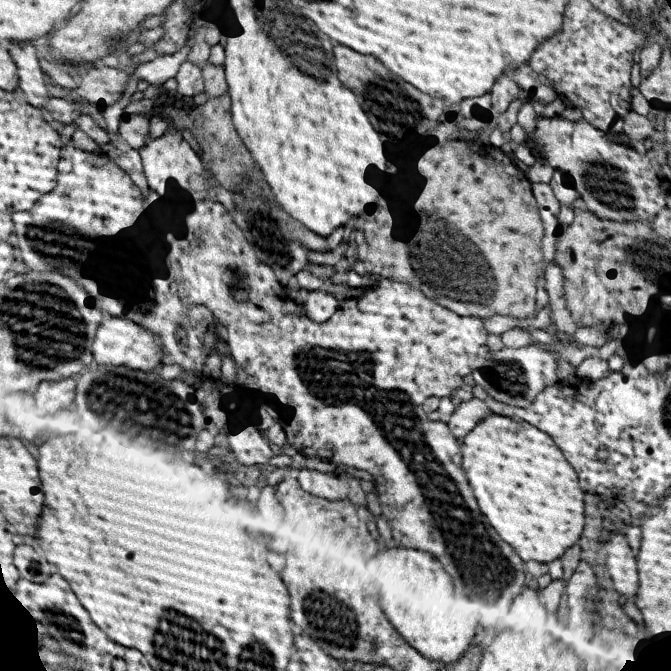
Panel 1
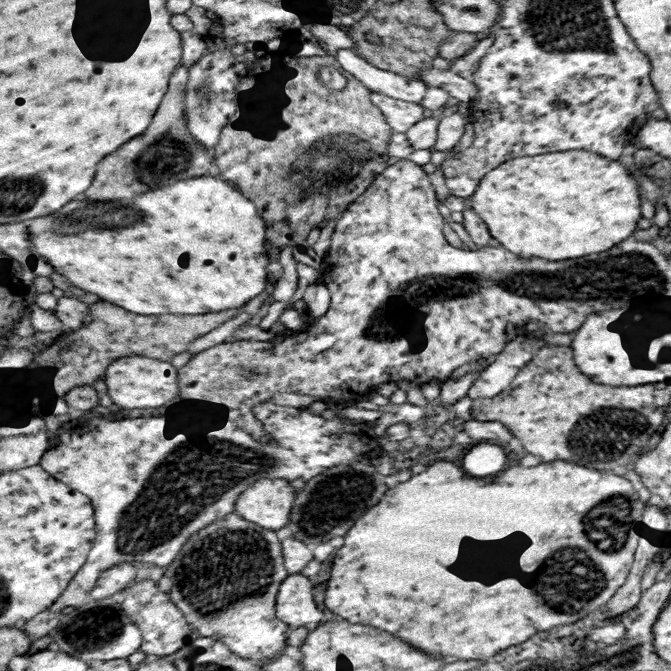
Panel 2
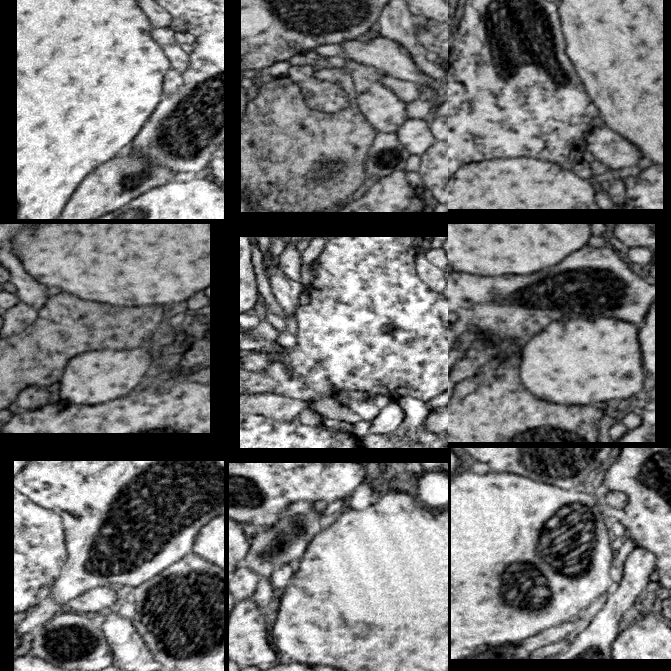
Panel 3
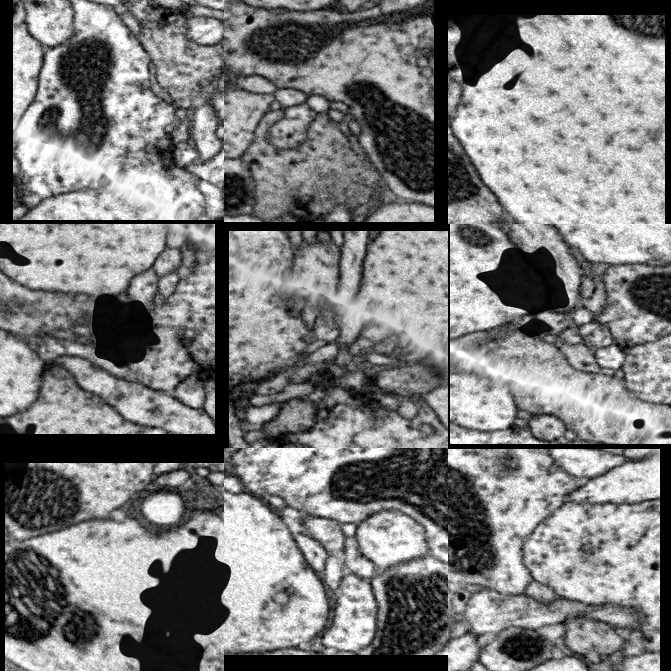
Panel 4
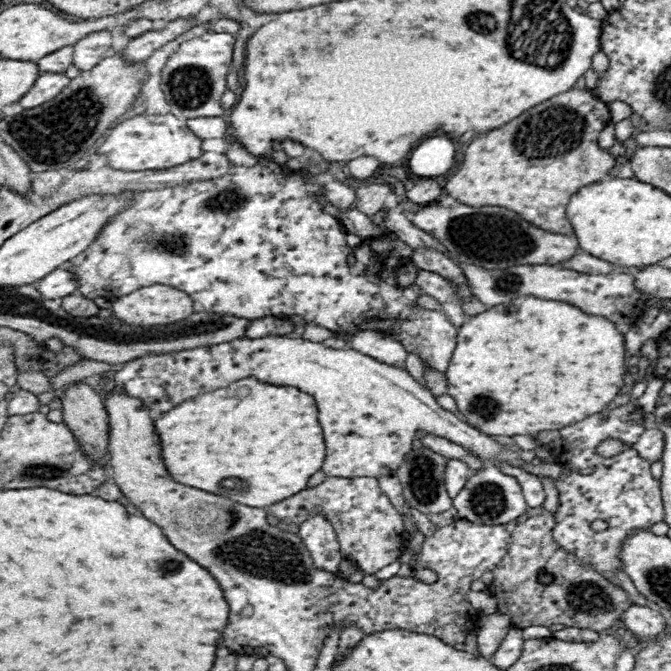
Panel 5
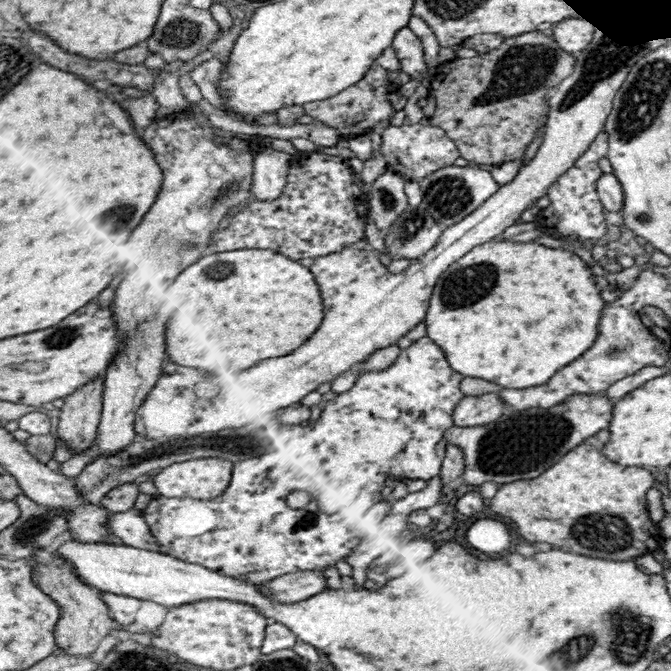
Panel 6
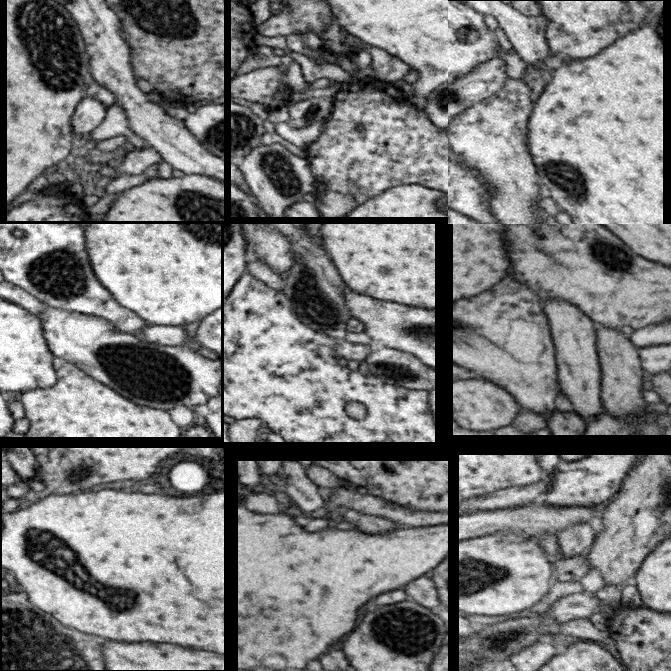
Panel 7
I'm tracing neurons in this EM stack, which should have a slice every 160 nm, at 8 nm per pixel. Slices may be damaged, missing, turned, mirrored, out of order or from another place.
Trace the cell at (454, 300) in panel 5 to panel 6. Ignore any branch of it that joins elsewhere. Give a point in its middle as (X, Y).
(473, 410)

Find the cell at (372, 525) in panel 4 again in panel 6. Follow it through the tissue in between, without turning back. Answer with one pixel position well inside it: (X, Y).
(220, 635)

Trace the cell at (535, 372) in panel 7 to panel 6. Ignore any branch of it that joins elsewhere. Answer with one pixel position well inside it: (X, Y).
(368, 307)

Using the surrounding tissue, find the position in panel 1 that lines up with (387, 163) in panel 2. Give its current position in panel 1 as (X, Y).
(478, 316)

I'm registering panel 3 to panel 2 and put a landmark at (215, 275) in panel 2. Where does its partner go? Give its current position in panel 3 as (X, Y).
(161, 259)

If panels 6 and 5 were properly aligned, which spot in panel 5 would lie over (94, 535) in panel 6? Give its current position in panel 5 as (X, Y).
(50, 274)

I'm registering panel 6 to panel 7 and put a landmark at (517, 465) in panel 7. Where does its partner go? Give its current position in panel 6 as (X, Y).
(178, 520)

